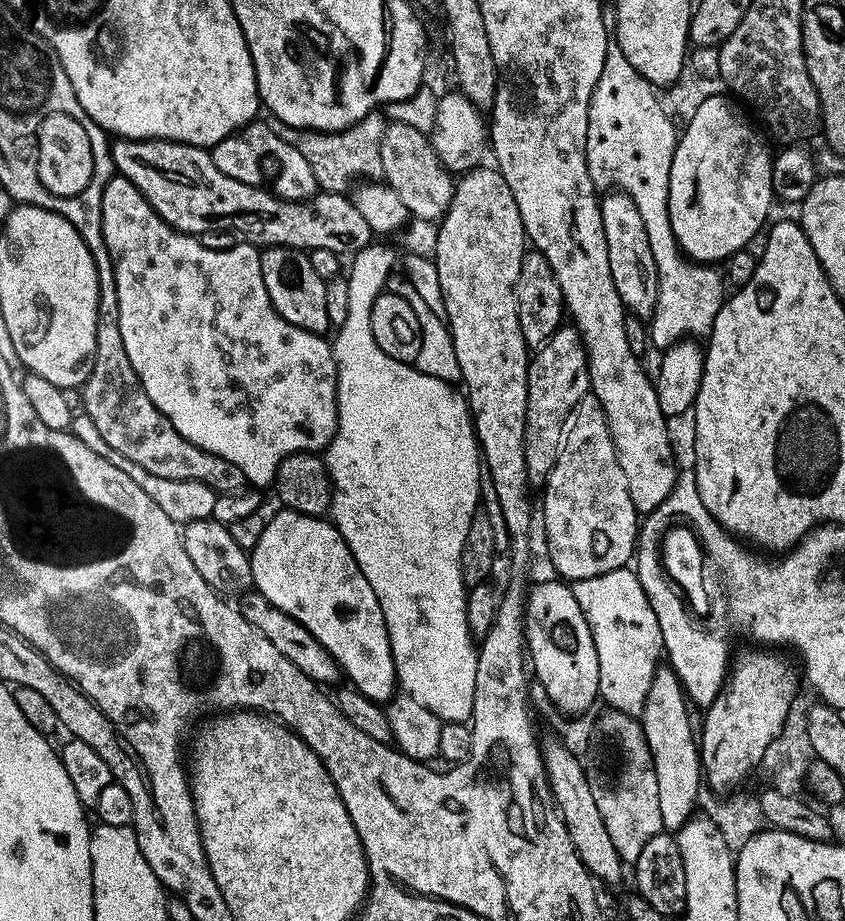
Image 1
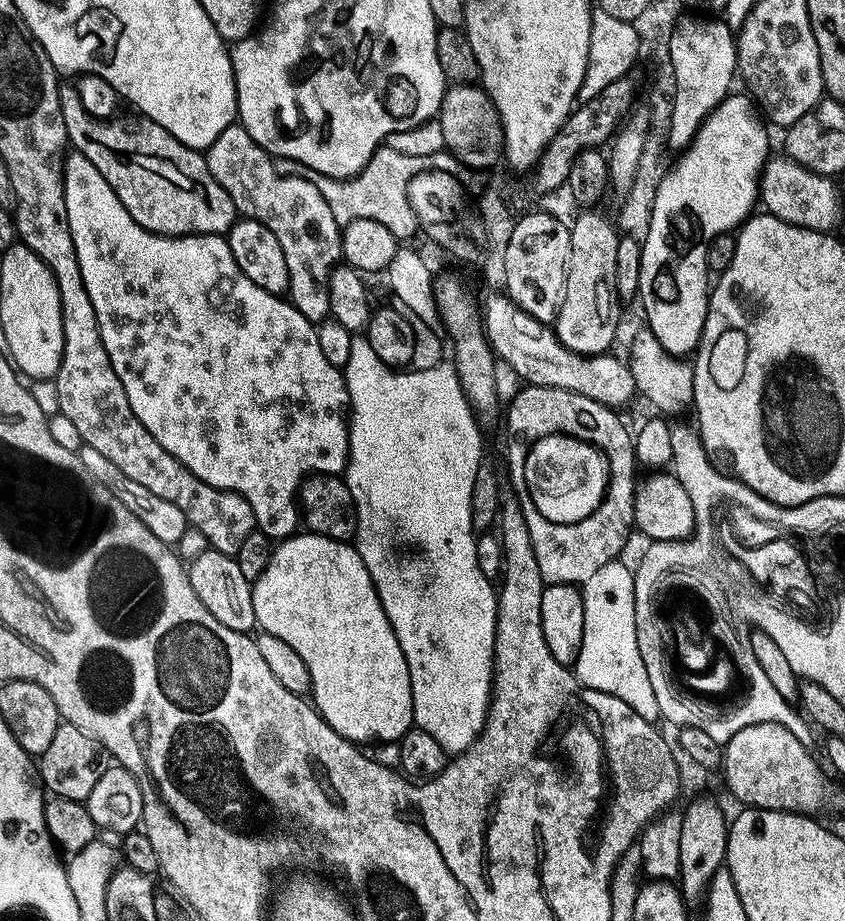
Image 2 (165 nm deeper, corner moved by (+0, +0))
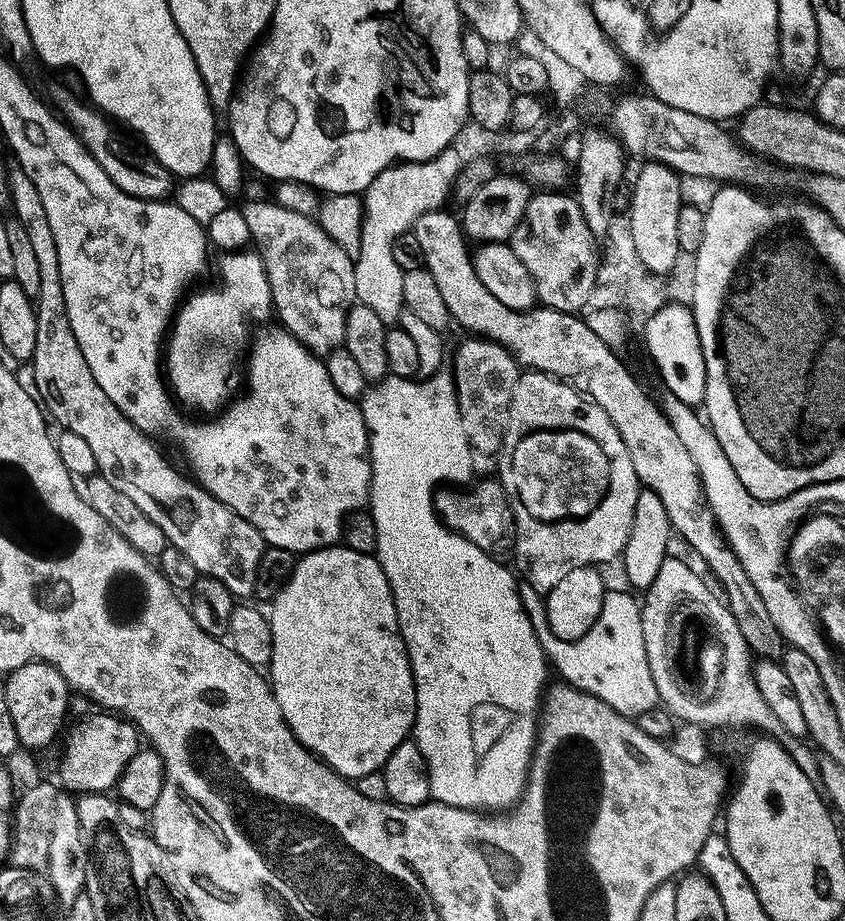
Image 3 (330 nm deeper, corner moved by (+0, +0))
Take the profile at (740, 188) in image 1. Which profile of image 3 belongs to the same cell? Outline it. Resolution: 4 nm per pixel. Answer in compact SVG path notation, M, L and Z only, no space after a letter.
M667 303L642 332L648 352L660 372L665 391L693 408L704 404L706 394L705 354L691 307Z

